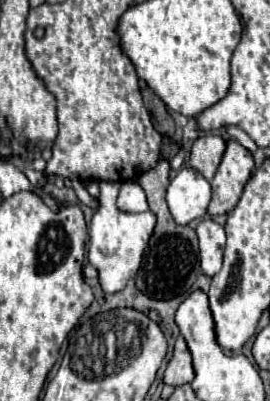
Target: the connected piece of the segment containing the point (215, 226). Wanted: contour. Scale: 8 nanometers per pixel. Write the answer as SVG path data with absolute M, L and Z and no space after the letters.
M205 218L197 226L197 236L201 250L201 270L205 276L213 278L223 262L223 248L225 248L223 224L213 218Z

